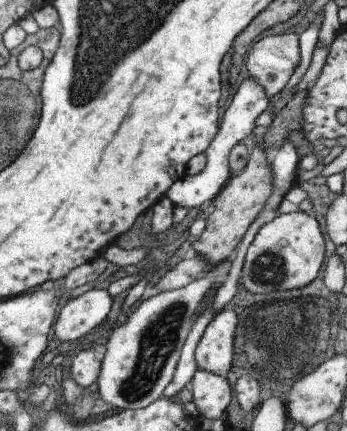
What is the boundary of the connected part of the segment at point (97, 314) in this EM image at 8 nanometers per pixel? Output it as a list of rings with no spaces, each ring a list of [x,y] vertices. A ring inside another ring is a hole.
[[[93,289],[69,300],[55,320],[55,335],[59,341],[81,339],[104,323],[111,311],[112,297],[107,290]]]

